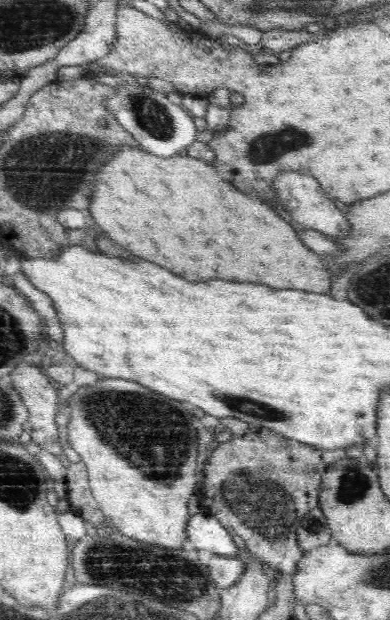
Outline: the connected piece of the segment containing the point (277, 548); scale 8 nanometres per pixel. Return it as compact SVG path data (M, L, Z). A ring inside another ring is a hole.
M250 425L245 434L234 435L229 441L219 443L209 454L204 466L205 480L197 501L208 515L245 541L246 550L255 555L254 560L280 571L280 574L293 576L299 570L299 560L306 553L297 541L300 521L319 502L321 482L327 467L321 456L321 449L286 438L262 425Z

